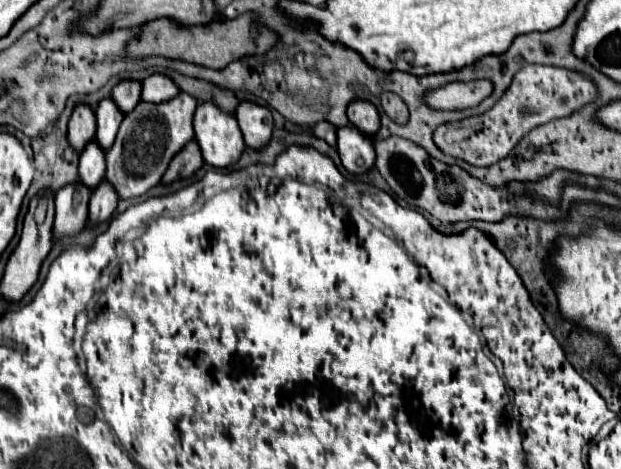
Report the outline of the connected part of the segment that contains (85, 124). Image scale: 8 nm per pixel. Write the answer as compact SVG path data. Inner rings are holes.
M77 106L69 120L69 134L67 134L71 148L81 152L87 146L87 142L93 140L93 130L95 130L95 112L89 106Z

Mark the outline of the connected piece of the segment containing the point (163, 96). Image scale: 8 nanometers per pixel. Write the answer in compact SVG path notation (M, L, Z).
M153 74L149 78L143 80L143 88L141 88L141 102L169 102L177 96L177 86L173 84L173 80L169 80L163 74Z

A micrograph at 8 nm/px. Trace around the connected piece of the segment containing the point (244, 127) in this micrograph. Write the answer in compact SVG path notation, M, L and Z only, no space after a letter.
M243 102L243 106L237 108L237 122L247 148L263 150L269 144L273 132L273 118L269 108Z

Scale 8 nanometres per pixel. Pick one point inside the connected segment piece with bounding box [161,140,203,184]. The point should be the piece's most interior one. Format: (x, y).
(189, 161)

